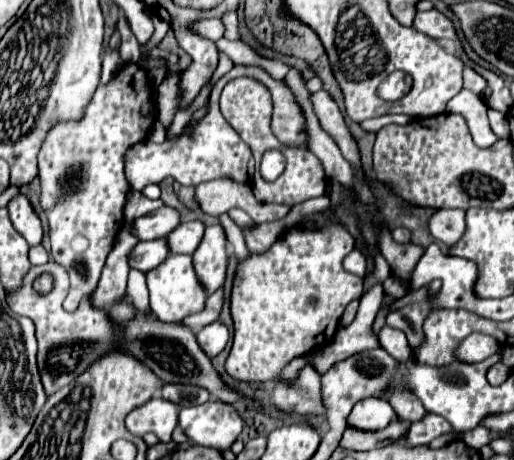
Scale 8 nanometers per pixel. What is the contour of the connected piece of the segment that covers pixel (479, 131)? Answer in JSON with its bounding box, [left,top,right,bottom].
[446,88,498,148]

